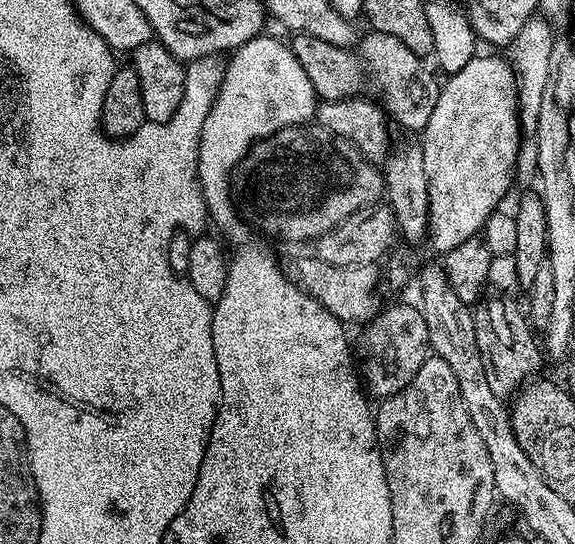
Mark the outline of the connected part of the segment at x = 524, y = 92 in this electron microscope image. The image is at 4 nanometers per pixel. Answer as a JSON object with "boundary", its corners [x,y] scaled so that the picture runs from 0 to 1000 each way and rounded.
{"boundary":[[[930,29],[913,40],[911,51],[904,51],[897,74],[889,77],[887,101],[899,147],[901,173],[901,228],[910,261],[901,270],[899,301],[896,305],[896,325],[903,336],[923,335],[934,325],[936,316],[936,276],[930,250],[936,239],[936,219],[943,193],[943,173],[950,162],[957,129],[957,97],[967,75],[965,63],[951,42],[948,31]]]}

